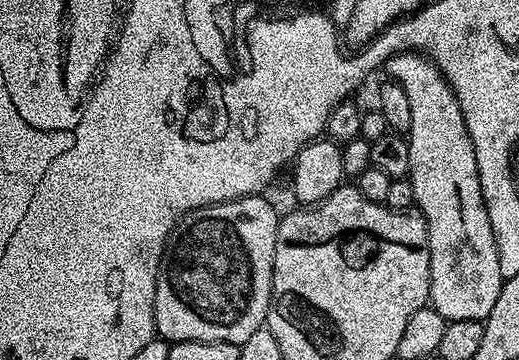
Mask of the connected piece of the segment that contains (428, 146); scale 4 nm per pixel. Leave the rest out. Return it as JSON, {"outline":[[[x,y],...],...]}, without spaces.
{"outline":[[[416,50],[408,52],[398,52],[393,56],[387,65],[387,71],[390,72],[392,79],[403,86],[403,90],[407,90],[407,99],[411,102],[411,122],[407,129],[407,139],[409,141],[409,149],[411,150],[411,166],[409,167],[408,179],[411,186],[415,186],[414,205],[419,209],[422,216],[425,217],[427,226],[429,227],[429,257],[431,258],[431,282],[429,283],[429,304],[439,314],[443,314],[446,322],[451,320],[479,320],[484,321],[491,314],[491,306],[495,306],[495,302],[501,293],[503,277],[499,270],[499,253],[495,246],[495,234],[491,230],[491,218],[487,218],[487,206],[483,202],[483,194],[481,193],[481,183],[479,182],[479,170],[475,166],[475,150],[473,143],[469,137],[469,131],[465,125],[465,119],[461,113],[461,107],[457,101],[457,96],[453,93],[453,88],[445,80],[445,75],[437,68],[436,64],[429,59],[428,55],[422,54]]]}

